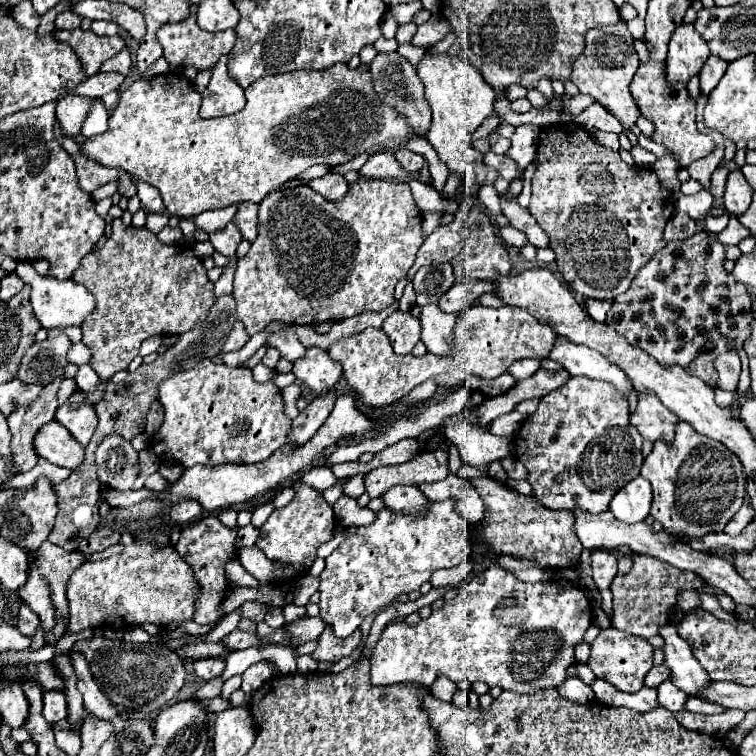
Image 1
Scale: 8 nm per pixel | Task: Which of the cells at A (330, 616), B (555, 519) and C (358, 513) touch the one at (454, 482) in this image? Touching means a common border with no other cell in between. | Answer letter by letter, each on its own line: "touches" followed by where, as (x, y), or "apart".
A: touches (454, 509)
B: touches (482, 501)
C: apart

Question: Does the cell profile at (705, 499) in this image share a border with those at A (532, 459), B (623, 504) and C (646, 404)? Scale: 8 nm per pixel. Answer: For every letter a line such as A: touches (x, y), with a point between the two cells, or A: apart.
A: touches (641, 465)
B: touches (651, 491)
C: touches (673, 437)

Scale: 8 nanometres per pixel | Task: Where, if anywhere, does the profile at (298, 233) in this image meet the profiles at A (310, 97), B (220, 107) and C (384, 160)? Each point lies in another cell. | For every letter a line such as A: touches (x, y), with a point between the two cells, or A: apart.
A: touches (266, 194)
B: apart
C: touches (383, 178)

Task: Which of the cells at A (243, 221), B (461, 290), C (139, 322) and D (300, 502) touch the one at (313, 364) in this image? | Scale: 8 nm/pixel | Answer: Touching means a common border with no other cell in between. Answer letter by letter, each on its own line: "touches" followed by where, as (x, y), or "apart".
A: apart
B: apart
C: apart
D: apart

